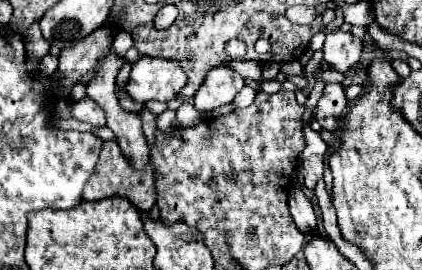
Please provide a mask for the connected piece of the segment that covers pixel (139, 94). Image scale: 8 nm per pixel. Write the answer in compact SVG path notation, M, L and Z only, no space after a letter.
M139 57L139 61L133 63L125 91L141 105L147 101L169 103L179 95L185 83L187 77L177 63L161 57Z

